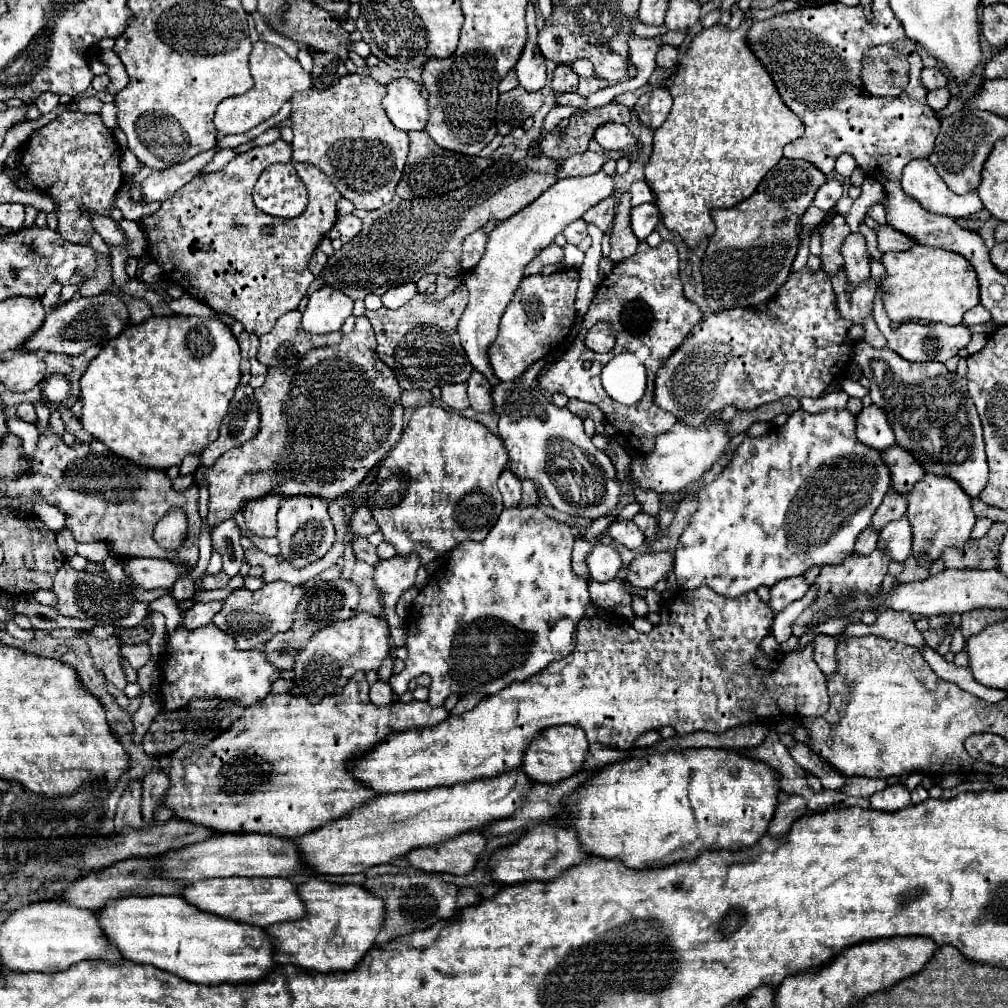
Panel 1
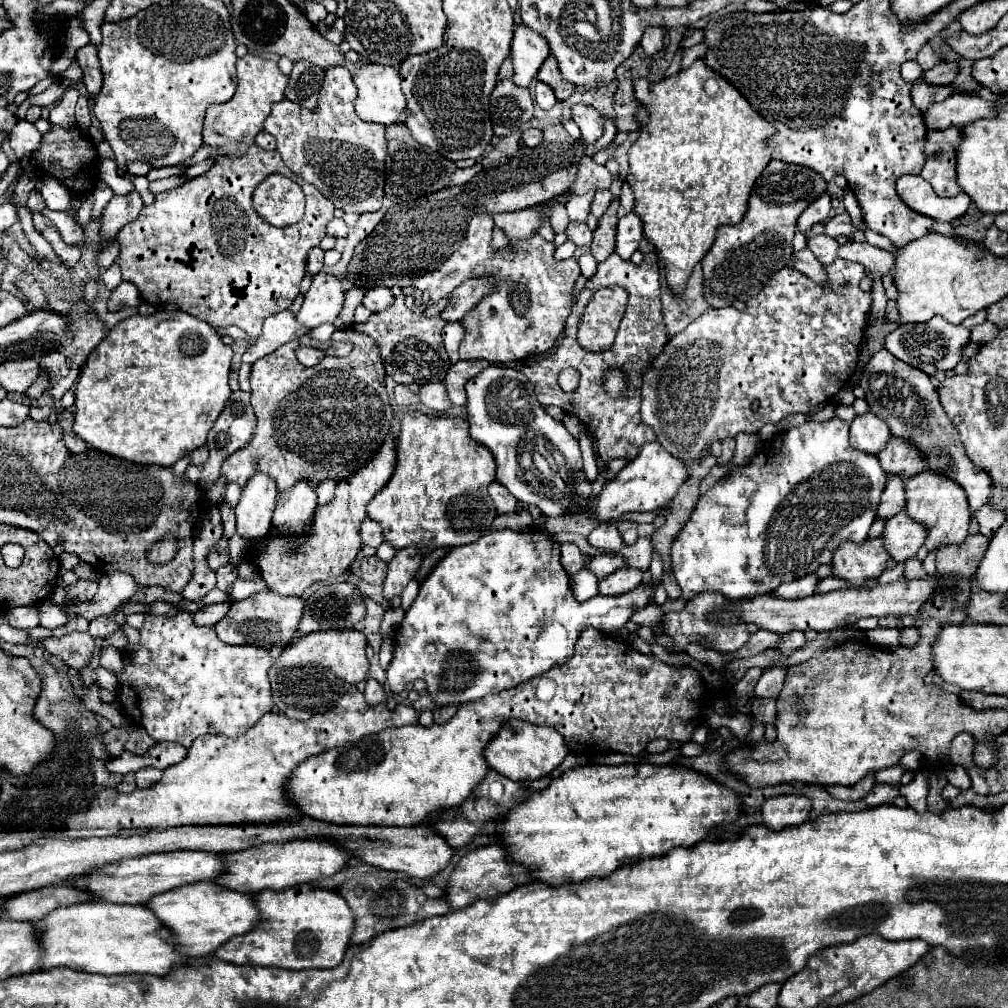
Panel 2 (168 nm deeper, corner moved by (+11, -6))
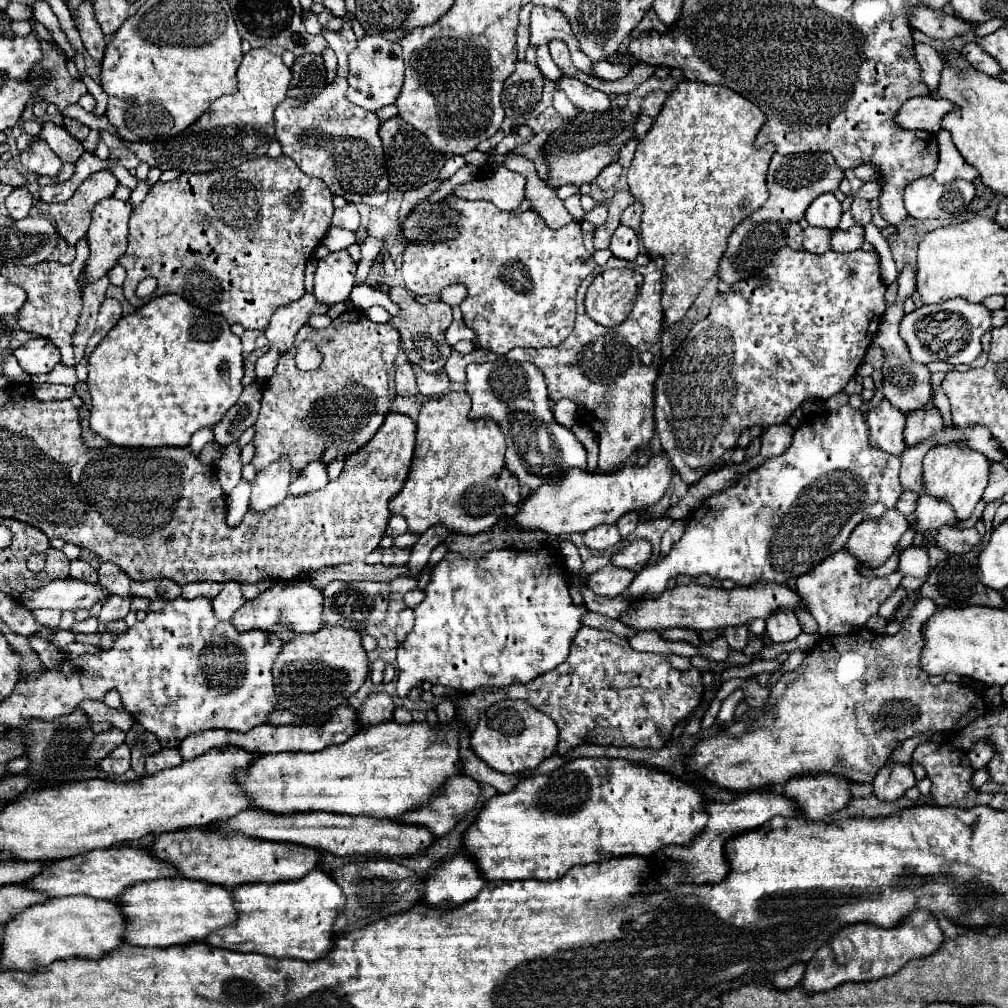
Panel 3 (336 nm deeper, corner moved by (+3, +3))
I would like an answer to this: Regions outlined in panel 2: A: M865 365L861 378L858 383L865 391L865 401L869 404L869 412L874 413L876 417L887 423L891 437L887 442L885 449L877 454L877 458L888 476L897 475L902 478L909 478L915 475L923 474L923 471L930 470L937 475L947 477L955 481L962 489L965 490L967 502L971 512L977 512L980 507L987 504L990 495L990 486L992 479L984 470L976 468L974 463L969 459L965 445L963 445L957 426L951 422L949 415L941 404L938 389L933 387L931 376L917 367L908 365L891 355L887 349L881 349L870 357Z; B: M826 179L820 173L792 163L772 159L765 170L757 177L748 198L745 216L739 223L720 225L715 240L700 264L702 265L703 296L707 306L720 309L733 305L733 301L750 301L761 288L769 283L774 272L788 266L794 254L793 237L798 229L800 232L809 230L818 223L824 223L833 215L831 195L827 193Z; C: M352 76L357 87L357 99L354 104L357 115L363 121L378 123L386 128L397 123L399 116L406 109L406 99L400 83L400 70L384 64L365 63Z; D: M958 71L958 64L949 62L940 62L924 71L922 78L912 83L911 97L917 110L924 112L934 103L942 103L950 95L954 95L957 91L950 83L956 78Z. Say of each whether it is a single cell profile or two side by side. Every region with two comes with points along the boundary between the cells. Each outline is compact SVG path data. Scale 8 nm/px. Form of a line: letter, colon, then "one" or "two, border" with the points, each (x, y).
A: two, border (891, 436), (908, 441), (916, 449), (928, 469)
B: two, border (826, 192), (818, 197), (798, 217), (795, 225), (797, 228)
C: one
D: two, border (921, 79), (930, 84), (947, 84), (949, 86)

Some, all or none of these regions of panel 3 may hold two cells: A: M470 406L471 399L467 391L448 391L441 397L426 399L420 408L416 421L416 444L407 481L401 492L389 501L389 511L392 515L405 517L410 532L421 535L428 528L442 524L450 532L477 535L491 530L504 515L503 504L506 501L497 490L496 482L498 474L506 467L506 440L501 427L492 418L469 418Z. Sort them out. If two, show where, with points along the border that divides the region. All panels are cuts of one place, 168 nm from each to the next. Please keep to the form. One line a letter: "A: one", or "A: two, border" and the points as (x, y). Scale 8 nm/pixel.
A: one

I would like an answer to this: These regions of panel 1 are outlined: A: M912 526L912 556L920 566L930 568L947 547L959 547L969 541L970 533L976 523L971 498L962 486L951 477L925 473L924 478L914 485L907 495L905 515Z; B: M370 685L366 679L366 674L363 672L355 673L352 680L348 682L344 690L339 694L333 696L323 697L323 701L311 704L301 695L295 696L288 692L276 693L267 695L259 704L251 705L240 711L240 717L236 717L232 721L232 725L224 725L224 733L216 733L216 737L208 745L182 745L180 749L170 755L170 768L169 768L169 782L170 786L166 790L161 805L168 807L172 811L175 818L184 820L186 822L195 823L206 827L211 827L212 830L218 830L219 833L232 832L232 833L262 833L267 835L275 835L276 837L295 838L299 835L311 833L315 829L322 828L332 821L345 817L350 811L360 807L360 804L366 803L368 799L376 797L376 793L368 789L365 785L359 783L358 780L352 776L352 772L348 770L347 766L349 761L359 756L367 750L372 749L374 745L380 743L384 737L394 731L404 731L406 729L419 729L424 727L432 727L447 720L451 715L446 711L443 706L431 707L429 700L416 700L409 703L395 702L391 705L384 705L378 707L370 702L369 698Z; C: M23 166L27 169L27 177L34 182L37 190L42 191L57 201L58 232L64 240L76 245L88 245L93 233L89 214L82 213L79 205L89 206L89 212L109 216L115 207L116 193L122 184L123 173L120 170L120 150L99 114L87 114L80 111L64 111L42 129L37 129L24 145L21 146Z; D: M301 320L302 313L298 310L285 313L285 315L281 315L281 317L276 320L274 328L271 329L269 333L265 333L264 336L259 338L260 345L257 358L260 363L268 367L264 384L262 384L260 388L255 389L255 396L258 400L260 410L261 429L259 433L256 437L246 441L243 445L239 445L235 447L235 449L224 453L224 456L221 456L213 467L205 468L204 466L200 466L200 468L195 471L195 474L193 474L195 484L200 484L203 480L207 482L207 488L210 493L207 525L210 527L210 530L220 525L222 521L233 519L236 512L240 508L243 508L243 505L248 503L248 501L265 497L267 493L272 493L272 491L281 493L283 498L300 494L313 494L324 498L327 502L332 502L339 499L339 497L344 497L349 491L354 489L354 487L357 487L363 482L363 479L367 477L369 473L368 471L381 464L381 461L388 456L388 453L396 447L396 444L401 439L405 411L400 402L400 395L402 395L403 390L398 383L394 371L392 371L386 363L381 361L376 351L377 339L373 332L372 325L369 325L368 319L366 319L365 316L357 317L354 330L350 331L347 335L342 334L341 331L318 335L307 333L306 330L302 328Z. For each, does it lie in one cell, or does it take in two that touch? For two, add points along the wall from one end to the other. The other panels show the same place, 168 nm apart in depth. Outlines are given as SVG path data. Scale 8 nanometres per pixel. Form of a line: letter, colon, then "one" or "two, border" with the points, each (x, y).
A: one
B: one
C: one
D: two, border (343, 334), (339, 341), (333, 345), (310, 348), (295, 365), (273, 365), (268, 368)

